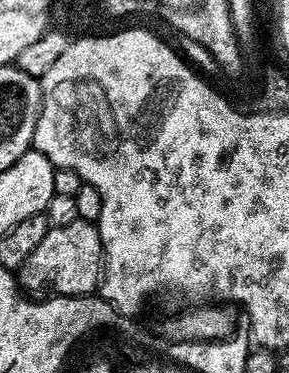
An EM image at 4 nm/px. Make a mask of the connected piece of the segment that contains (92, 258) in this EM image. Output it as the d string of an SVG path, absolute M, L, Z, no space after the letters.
M73 219L67 225L55 224L36 246L36 251L16 271L16 280L23 290L47 289L47 294L60 297L84 297L99 288L104 258L97 224Z

